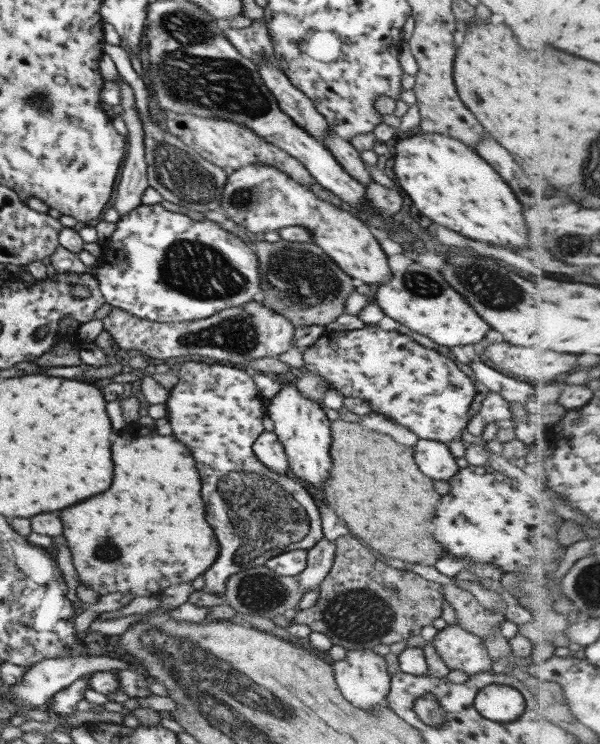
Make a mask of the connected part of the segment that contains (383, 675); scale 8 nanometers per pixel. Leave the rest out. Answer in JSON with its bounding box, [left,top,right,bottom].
[333,649,391,712]

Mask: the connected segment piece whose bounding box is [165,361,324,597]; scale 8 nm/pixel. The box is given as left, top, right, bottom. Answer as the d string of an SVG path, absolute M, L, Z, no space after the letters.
M184 362L176 370L178 383L170 390L165 402L172 436L180 440L196 460L202 480L202 500L206 504L206 520L214 530L220 552L214 564L206 570L203 590L208 594L225 596L226 582L238 572L256 568L273 556L291 550L309 551L324 539L321 514L310 492L290 474L268 470L253 451L253 444L264 432L262 418L267 416L264 398L251 375L231 365Z

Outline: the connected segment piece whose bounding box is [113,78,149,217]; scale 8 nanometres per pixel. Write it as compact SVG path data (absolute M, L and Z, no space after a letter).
M123 78L117 82L118 86L120 86L120 103L118 107L122 108L122 112L120 113L121 117L124 118L124 124L126 124L126 128L128 128L127 134L127 151L124 162L124 166L122 166L122 176L120 176L120 182L118 182L118 186L116 186L116 200L114 200L114 208L122 215L134 210L137 206L141 205L141 198L144 194L144 191L149 187L148 182L148 166L145 162L145 144L144 144L144 129L142 121L140 121L139 114L137 110L135 110L135 95L133 92L133 88L130 87L130 83L125 81Z

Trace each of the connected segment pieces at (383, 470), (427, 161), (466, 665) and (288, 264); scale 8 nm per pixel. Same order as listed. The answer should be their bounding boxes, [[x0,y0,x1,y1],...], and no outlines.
[[324,415,447,566],[391,133,530,248],[431,624,493,677],[254,241,355,328]]

